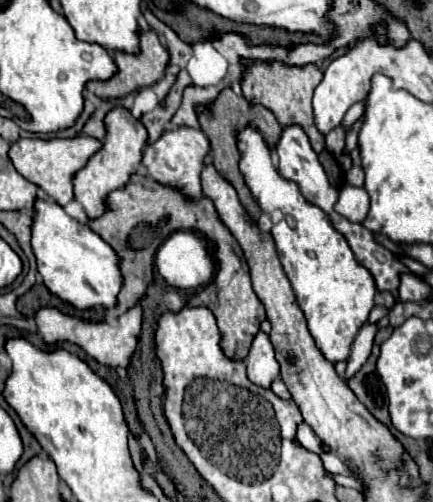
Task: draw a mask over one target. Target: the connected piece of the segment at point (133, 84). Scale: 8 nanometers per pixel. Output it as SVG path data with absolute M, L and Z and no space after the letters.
M140 29L140 53L122 53L114 51L114 63L118 73L114 73L108 81L88 81L86 89L98 97L122 97L126 93L138 91L144 85L152 85L164 75L168 65L168 51L160 43L158 35L152 29Z

